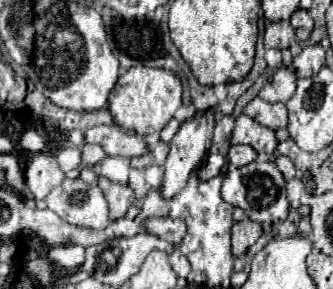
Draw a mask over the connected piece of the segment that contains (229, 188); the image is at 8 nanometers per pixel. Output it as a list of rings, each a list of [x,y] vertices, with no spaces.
[[[252,161],[244,167],[228,167],[222,181],[222,199],[240,207],[256,223],[282,223],[288,217],[290,203],[286,199],[286,181],[274,161]]]

